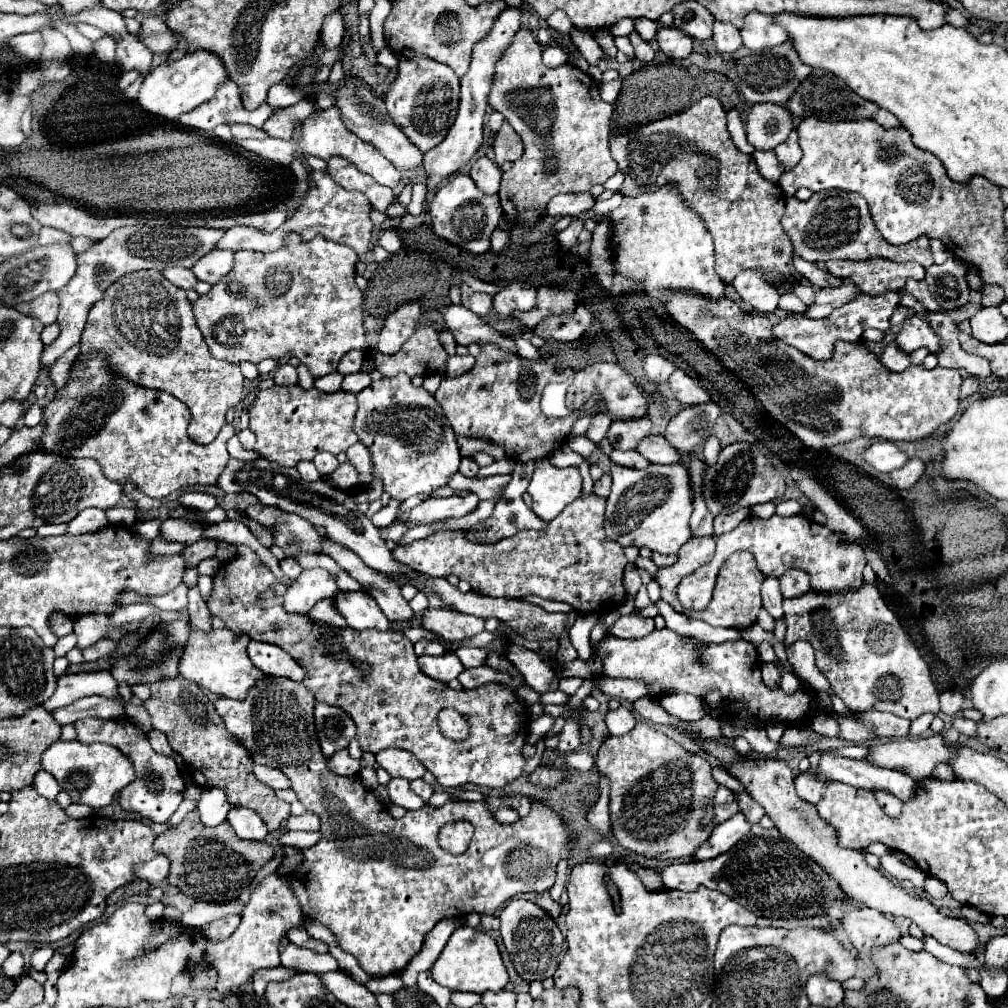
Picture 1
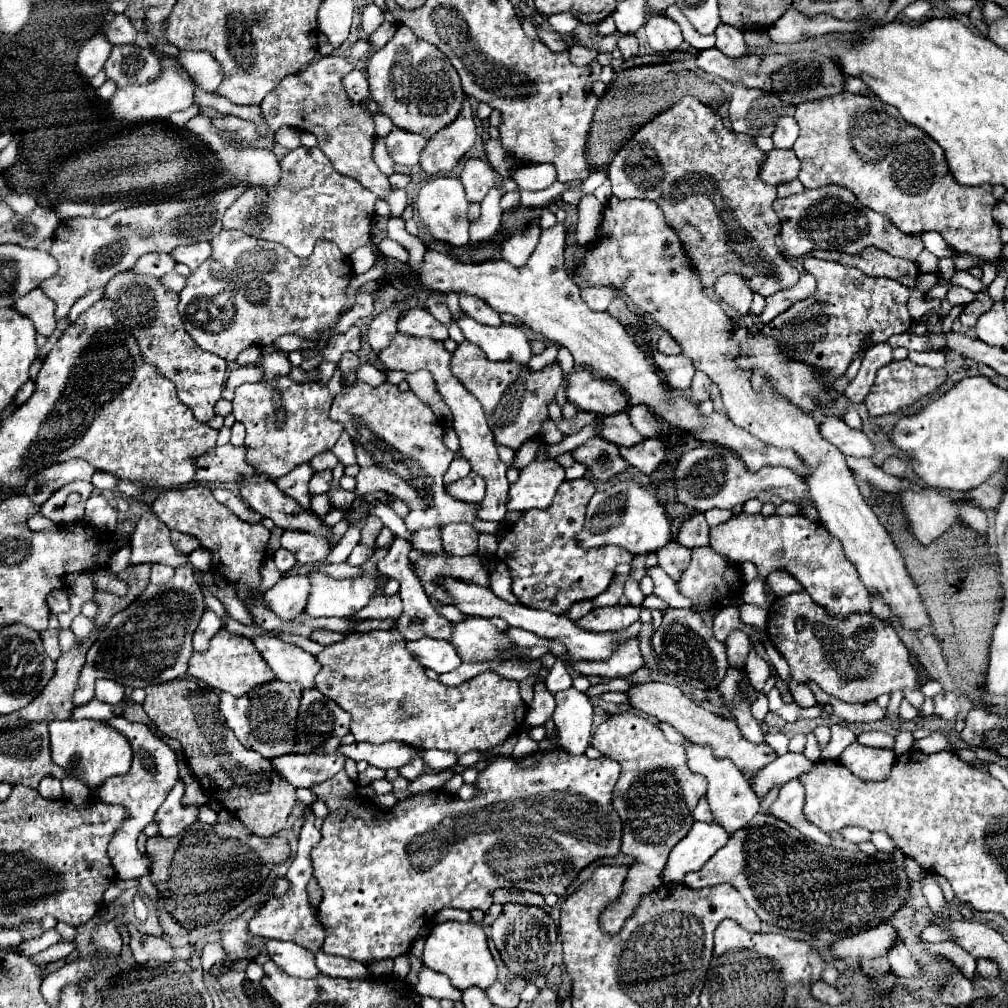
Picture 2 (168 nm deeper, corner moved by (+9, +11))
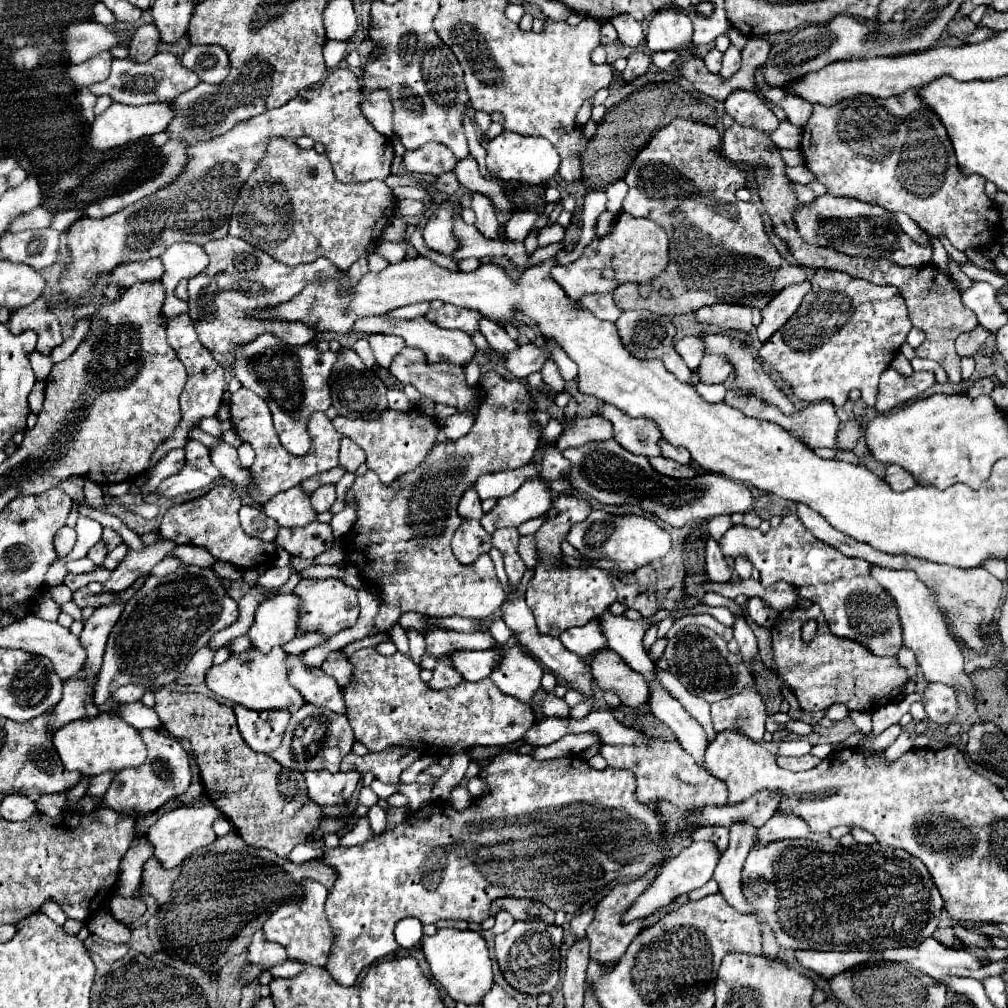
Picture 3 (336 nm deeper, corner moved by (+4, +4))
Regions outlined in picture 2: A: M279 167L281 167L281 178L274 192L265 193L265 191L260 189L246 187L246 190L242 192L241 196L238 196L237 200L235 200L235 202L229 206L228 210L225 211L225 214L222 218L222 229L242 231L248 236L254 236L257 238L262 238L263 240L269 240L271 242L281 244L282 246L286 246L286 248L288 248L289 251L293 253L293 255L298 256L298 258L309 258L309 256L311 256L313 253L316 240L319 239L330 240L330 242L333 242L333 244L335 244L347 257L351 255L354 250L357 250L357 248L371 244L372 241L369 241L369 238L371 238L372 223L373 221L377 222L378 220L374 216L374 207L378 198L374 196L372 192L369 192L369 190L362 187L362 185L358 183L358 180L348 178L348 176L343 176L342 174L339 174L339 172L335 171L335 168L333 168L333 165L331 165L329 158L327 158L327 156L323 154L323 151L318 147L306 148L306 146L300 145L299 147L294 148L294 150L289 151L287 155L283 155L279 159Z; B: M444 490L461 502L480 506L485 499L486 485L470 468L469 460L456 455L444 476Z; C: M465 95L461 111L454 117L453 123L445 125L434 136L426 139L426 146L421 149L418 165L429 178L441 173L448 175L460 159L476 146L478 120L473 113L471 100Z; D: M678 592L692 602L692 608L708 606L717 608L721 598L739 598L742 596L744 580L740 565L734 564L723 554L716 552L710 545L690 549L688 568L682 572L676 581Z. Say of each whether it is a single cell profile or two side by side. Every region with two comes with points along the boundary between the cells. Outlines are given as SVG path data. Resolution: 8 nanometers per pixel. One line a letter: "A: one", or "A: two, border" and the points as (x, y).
A: one
B: two, border (471, 470), (460, 479), (444, 485)
C: one
D: one

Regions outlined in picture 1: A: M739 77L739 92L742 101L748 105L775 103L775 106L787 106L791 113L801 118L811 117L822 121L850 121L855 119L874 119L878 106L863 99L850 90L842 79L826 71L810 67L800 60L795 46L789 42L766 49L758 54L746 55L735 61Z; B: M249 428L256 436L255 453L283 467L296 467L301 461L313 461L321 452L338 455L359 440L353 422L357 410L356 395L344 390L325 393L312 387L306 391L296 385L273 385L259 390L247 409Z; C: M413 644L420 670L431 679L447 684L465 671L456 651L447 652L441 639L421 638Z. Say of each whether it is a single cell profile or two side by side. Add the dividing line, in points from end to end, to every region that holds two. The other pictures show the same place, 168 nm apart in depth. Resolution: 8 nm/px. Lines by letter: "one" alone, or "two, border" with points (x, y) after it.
A: two, border (813, 68), (793, 91), (786, 102), (787, 105)
B: one
C: two, border (447, 652), (438, 655), (424, 654), (417, 656)

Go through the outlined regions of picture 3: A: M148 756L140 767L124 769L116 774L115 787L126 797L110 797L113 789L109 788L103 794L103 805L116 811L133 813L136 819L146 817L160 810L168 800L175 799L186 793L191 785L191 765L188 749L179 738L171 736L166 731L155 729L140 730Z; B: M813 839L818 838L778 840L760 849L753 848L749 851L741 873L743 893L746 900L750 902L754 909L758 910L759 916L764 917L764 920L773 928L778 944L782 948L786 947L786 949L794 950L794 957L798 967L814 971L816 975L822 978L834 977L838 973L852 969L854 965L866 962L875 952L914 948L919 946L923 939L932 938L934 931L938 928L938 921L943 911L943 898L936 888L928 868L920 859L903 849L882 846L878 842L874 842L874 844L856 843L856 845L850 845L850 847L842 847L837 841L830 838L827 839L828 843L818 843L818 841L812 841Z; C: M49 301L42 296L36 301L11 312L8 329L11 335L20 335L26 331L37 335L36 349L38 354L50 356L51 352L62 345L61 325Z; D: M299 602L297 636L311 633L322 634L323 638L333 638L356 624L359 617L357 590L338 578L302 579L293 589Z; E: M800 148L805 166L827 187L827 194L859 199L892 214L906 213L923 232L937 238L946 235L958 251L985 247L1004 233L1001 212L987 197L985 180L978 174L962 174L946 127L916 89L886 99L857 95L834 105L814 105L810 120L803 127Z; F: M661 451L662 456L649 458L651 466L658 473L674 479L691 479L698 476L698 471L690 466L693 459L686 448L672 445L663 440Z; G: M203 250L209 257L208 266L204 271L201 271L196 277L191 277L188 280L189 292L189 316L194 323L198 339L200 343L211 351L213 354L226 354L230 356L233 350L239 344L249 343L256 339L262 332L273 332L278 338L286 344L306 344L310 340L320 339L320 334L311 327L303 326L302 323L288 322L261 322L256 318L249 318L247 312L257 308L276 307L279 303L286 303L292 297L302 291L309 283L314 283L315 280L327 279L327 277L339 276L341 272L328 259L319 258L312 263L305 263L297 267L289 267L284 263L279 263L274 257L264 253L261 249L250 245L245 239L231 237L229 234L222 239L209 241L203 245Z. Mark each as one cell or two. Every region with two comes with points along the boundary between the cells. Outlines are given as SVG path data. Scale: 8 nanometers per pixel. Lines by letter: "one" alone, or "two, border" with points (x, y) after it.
A: one
B: two, border (794, 950), (799, 947), (802, 949), (811, 948), (824, 951), (857, 949), (873, 953)
C: one
D: one
E: one
F: two, border (662, 456), (666, 456), (680, 464), (689, 465)
G: one

